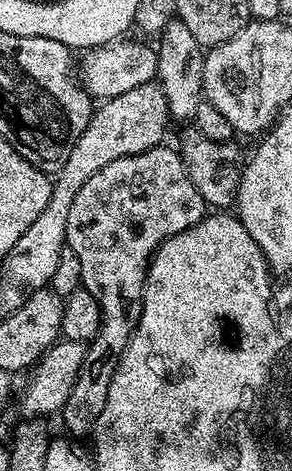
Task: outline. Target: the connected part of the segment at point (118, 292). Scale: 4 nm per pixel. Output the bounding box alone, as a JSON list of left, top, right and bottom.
[61,145,208,437]

